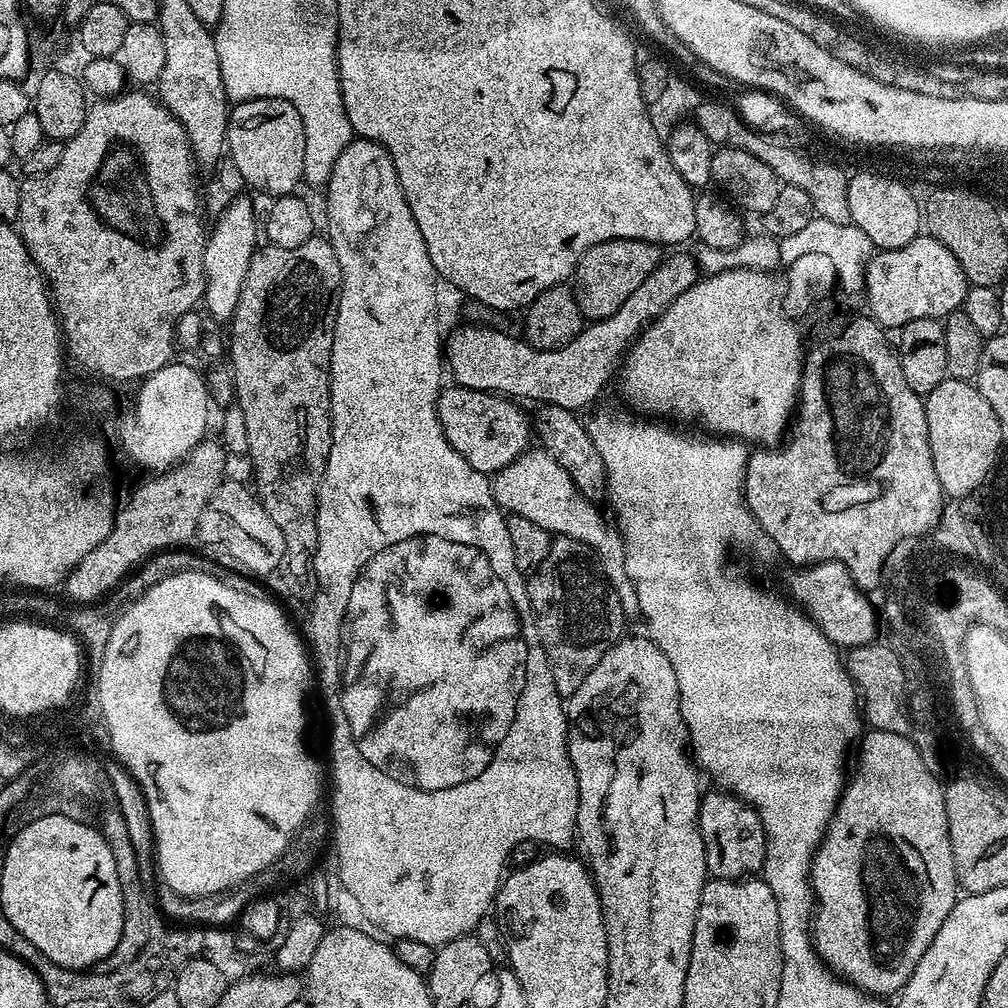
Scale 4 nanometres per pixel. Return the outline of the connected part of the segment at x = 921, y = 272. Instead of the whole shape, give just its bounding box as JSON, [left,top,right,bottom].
[864,234,969,330]

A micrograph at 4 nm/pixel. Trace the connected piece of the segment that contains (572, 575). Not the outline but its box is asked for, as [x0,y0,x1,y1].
[526,536,625,698]

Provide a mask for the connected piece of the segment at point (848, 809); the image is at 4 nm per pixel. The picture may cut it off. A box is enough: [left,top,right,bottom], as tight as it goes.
[810,730,958,998]

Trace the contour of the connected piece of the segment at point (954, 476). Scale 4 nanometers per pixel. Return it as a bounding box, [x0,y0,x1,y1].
[923,378,1006,499]

